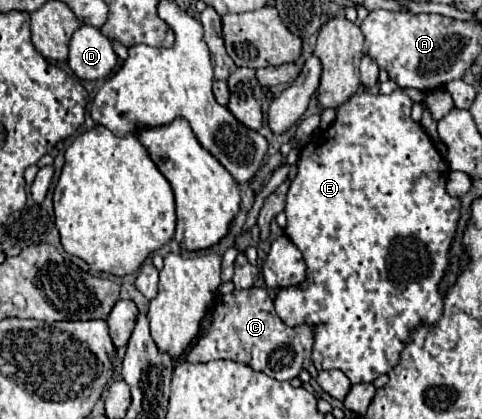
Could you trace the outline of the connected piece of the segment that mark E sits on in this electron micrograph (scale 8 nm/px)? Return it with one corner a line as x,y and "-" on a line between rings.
394,91
390,95
382,93
356,93
350,101
346,101
336,115
336,121
332,127
322,135
322,143
315,143
314,137
302,147
300,159
298,159
298,173
288,189
288,205
284,213
288,215
288,237
290,241
300,249
304,261
306,261
306,279
296,287
284,287
274,299
276,313
280,319
290,325
302,325
302,323
314,323
314,349
312,349
312,361
318,371
322,369
340,369
346,373
346,377
356,383
372,383
378,375
390,373
394,365
400,359
402,349
410,343
410,333
418,325
436,325
442,317
442,295
438,291
438,285
448,271
450,263
450,245
454,239
454,233
458,229
460,219
460,199
450,197
446,191
448,181
448,163
442,159
442,155
432,145
428,133
422,129
420,123
412,121
410,109
414,101
404,91

